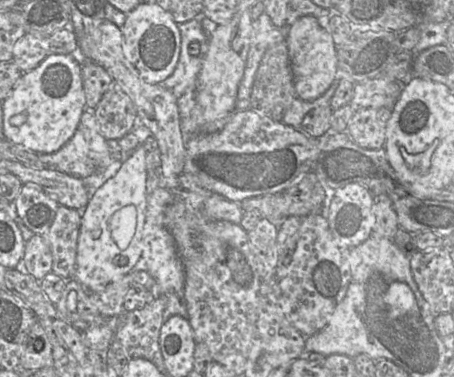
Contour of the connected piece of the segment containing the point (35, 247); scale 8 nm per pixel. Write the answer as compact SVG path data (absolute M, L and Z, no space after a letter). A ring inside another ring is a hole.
M34 235L25 242L23 270L41 281L52 271L52 253L44 236Z

